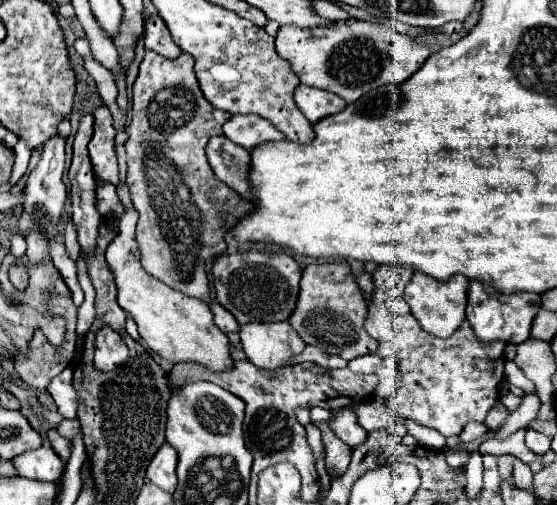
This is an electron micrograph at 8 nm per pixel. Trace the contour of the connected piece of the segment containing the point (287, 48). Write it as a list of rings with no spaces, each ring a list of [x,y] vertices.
[[[336,21],[332,27],[302,29],[284,25],[276,37],[276,51],[290,61],[304,85],[340,95],[346,103],[358,101],[364,93],[382,85],[400,85],[410,79],[428,59],[430,51],[412,37],[388,31],[372,21]]]

